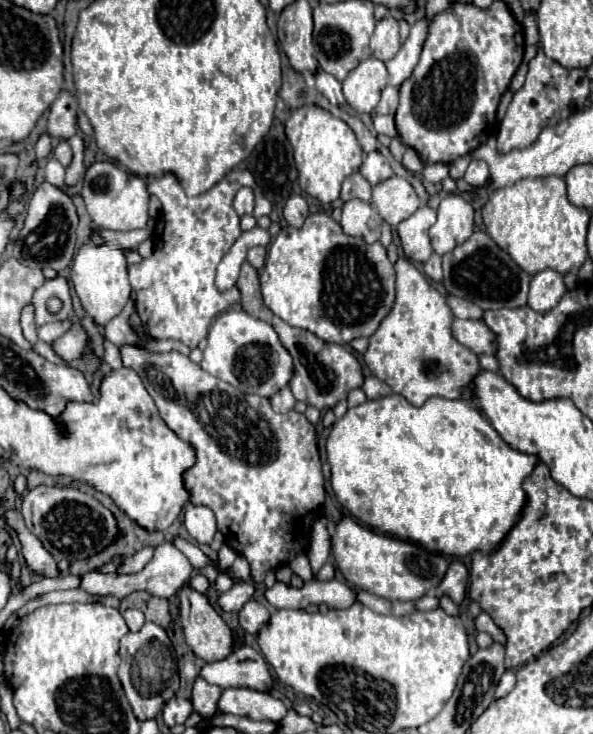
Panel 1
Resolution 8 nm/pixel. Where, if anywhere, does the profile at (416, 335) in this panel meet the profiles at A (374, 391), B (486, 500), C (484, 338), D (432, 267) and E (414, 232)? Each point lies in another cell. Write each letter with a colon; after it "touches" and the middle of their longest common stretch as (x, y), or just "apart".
A: touches (382, 381)
B: touches (428, 398)
C: touches (458, 341)
D: touches (426, 276)
E: touches (409, 259)

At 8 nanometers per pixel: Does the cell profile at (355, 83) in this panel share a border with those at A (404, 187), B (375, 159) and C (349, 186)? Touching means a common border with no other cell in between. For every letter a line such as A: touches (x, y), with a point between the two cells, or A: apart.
A: apart
B: apart
C: apart

